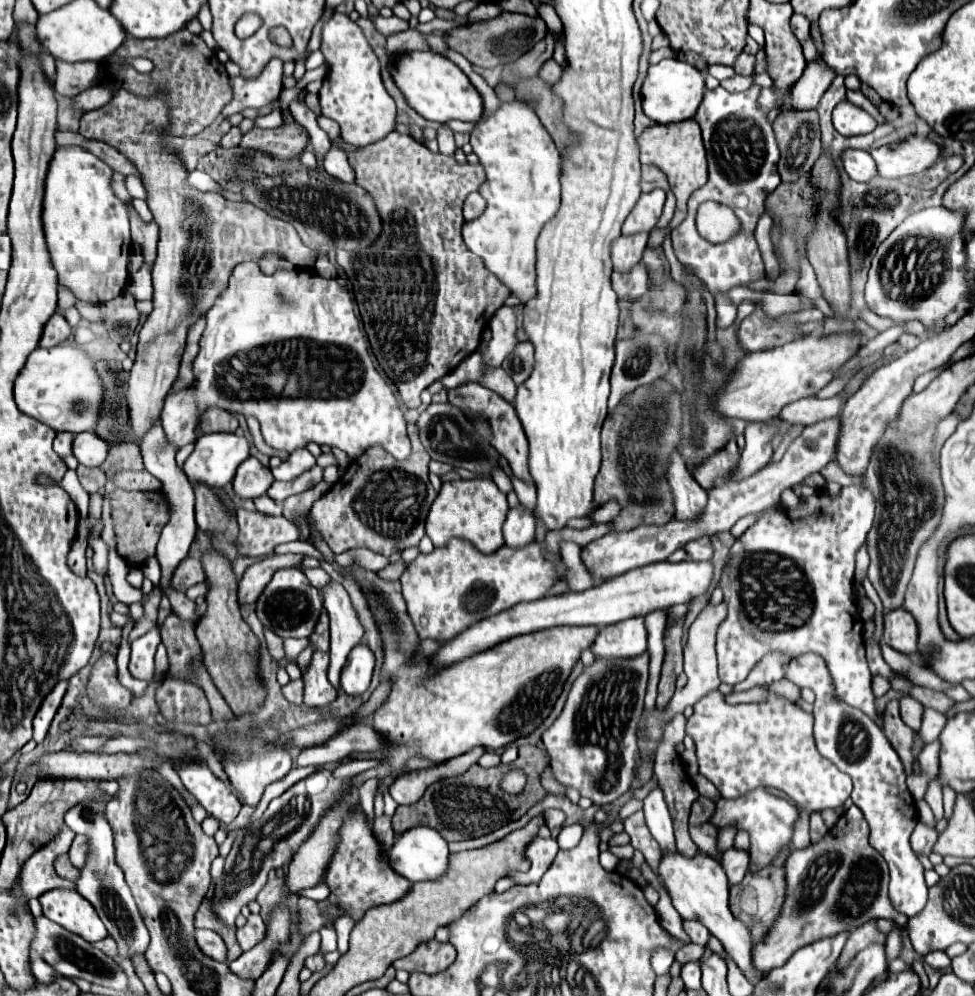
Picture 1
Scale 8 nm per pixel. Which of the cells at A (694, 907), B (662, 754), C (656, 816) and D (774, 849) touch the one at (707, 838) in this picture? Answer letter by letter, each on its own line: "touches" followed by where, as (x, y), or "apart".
A: touches (709, 855)
B: touches (692, 840)
C: apart
D: touches (714, 825)

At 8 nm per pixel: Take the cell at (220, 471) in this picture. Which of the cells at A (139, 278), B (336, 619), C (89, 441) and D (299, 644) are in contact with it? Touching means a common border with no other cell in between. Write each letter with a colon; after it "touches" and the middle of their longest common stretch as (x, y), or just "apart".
A: apart
B: apart
C: apart
D: apart

